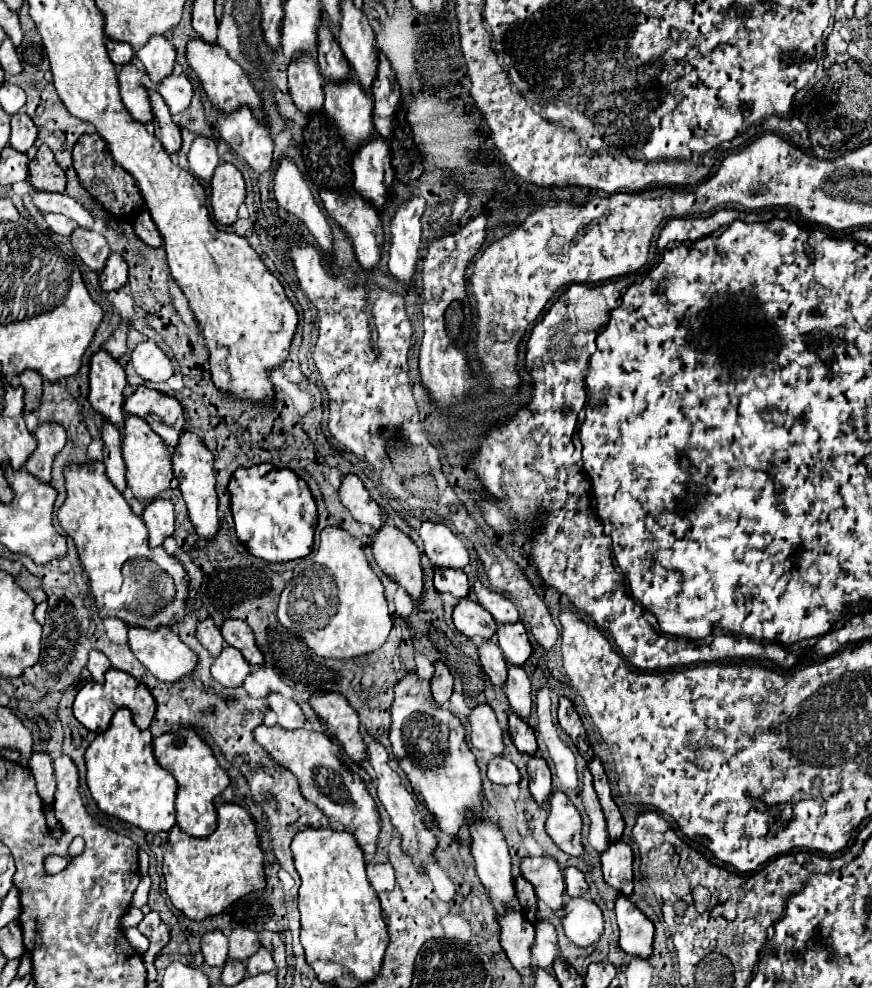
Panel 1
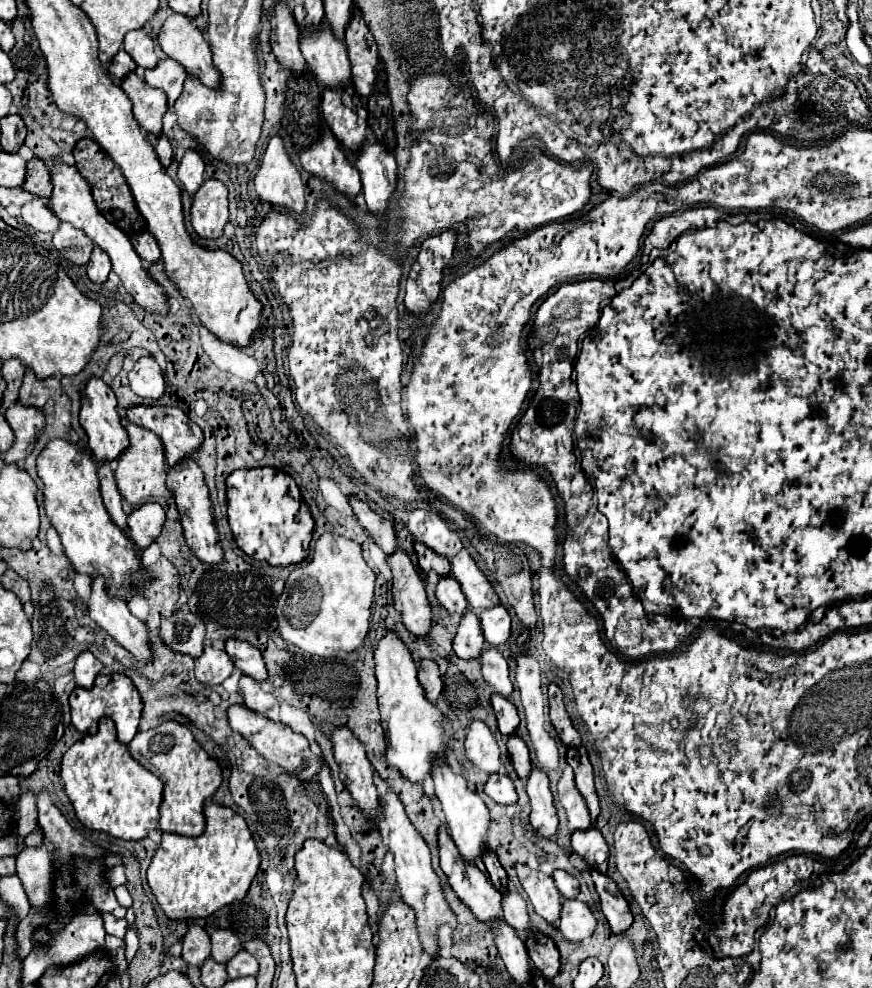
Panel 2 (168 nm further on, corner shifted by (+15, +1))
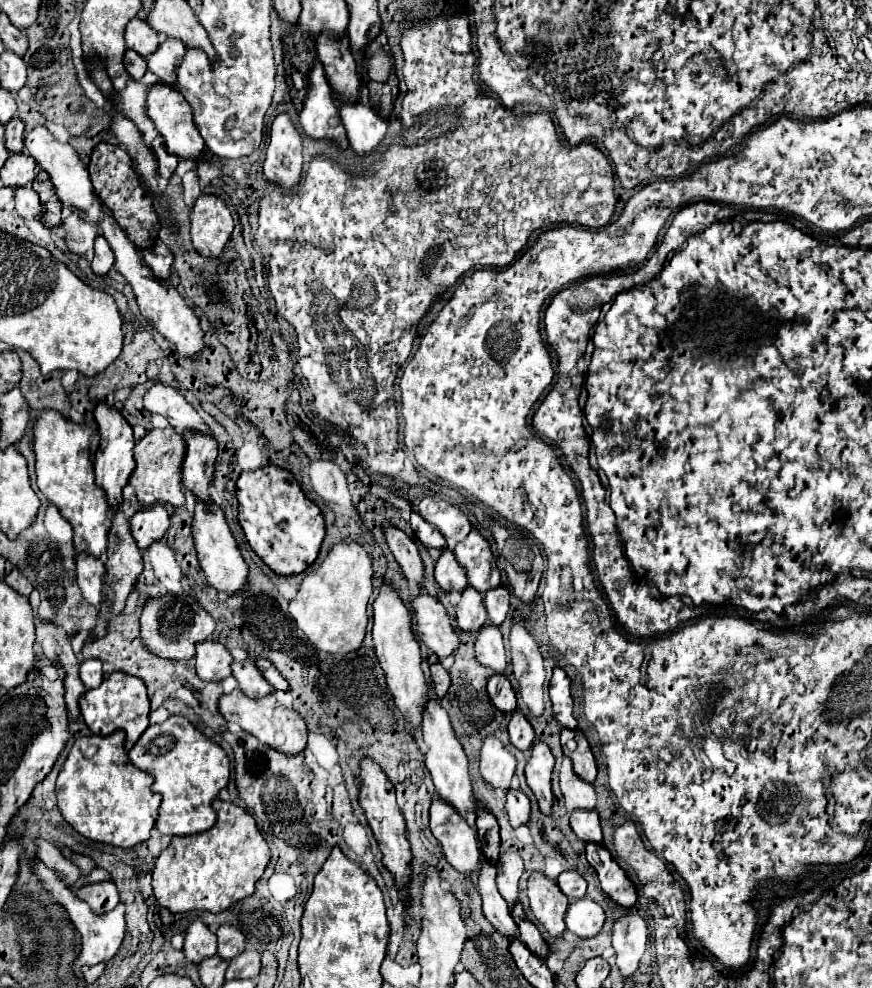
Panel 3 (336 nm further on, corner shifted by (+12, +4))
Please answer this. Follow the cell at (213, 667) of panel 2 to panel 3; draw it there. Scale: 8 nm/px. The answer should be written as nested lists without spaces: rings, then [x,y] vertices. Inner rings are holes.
[[[206,640],[196,646],[196,674],[202,680],[224,680],[232,674],[232,654],[220,642]]]

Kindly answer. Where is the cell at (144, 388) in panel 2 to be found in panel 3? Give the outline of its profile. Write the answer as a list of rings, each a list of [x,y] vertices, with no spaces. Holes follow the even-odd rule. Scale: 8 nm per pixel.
[[[152,382],[144,394],[144,408],[154,414],[162,414],[176,432],[184,430],[200,430],[210,432],[204,420],[198,416],[198,412],[186,402],[182,392],[174,386]]]

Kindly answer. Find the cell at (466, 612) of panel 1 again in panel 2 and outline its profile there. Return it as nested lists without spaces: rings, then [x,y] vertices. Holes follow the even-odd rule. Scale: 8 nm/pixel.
[[[451,575],[439,579],[439,583],[437,583],[437,599],[451,613],[463,615],[465,609],[467,609],[467,599],[465,599],[465,595],[461,591],[461,585]]]

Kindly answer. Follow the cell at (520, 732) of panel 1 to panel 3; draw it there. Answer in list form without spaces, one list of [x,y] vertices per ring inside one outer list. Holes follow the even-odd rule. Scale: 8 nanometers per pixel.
[[[492,676],[488,680],[488,696],[500,712],[512,714],[516,710],[516,694],[506,676]]]

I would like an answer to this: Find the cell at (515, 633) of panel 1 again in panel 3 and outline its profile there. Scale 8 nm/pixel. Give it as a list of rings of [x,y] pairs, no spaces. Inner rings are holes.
[[[498,586],[492,592],[484,594],[484,606],[486,606],[486,612],[488,612],[488,620],[494,626],[500,626],[506,620],[506,614],[508,614],[508,608],[510,608],[508,600],[510,600],[510,592],[504,586]]]

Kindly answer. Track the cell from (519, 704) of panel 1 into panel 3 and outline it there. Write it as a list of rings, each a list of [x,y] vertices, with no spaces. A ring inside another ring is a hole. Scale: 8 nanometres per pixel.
[[[488,624],[478,632],[476,638],[476,658],[482,666],[488,666],[496,674],[506,672],[506,652],[504,652],[504,642],[502,634],[496,626]]]

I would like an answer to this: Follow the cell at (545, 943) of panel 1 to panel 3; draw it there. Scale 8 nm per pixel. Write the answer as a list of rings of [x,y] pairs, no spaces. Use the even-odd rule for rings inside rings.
[[[514,852],[502,854],[500,856],[500,866],[498,866],[498,892],[502,894],[502,898],[508,902],[508,906],[512,908],[518,902],[518,880],[524,872],[524,864],[522,858]]]

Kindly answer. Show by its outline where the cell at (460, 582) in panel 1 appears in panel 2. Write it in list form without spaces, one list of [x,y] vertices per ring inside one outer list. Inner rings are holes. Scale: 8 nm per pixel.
[[[413,543],[417,559],[419,559],[419,567],[429,573],[429,571],[437,571],[441,577],[449,573],[449,559],[445,559],[445,555],[437,555],[435,551],[429,551],[429,547],[425,547],[423,543]]]

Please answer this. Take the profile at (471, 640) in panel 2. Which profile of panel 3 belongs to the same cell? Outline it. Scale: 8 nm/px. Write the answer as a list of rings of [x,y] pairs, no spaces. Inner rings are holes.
[[[466,588],[462,592],[462,600],[456,606],[456,622],[462,632],[478,632],[486,622],[486,608],[482,602],[482,594],[474,588]]]

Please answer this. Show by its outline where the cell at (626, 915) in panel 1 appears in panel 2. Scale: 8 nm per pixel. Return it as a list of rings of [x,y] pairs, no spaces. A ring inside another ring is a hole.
[[[591,869],[591,875],[601,899],[601,909],[611,925],[611,931],[617,935],[627,931],[633,923],[633,915],[629,911],[627,899],[623,897],[623,893],[617,889],[615,881],[609,875],[601,875],[599,871],[593,871],[593,869]]]

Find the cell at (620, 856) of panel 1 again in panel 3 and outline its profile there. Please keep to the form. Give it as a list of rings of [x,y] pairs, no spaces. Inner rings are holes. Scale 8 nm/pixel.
[[[574,812],[570,816],[570,826],[574,830],[574,834],[582,840],[582,842],[594,842],[594,844],[602,844],[602,830],[600,830],[600,820],[598,820],[598,812]]]

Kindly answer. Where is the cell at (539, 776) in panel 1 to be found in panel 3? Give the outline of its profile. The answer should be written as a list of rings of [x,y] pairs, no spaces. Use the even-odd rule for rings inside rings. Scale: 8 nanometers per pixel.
[[[520,712],[512,714],[512,720],[508,724],[508,732],[510,732],[510,742],[514,748],[518,748],[522,752],[532,748],[536,734],[534,734],[532,726],[528,724],[528,720]]]

